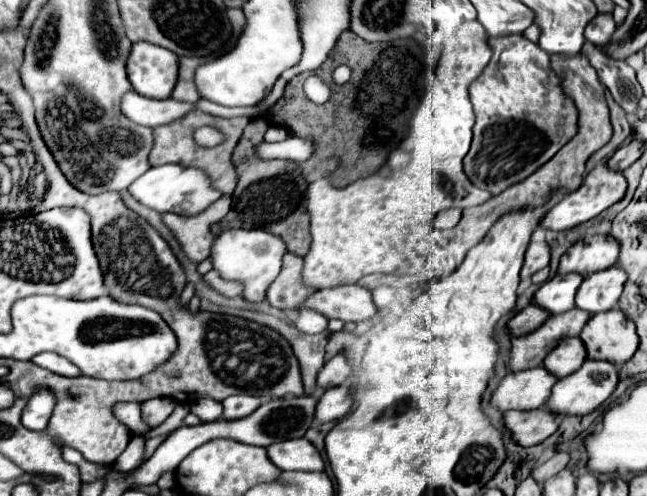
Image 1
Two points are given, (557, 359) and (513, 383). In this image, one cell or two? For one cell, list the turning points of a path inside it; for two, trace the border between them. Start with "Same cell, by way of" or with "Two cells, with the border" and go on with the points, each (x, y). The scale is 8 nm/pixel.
Two cells, with the border (541, 366), (543, 366), (549, 373), (551, 373), (551, 375), (554, 375), (558, 380)

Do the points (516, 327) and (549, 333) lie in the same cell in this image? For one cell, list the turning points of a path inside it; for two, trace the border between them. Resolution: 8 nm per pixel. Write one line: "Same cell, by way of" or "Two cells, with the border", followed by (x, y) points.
Two cells, with the border (512, 338), (524, 337), (525, 335), (528, 335), (529, 333), (533, 333), (533, 331), (540, 329), (541, 325), (550, 316)

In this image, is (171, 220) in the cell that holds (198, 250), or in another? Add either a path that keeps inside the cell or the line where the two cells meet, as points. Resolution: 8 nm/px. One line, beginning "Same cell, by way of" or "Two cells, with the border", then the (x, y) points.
Same cell, by way of (187, 235)

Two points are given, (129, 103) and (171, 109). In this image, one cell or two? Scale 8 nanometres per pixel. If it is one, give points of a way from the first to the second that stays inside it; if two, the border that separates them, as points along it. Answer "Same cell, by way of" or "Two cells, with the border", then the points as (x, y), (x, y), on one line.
Same cell, by way of (151, 114)

